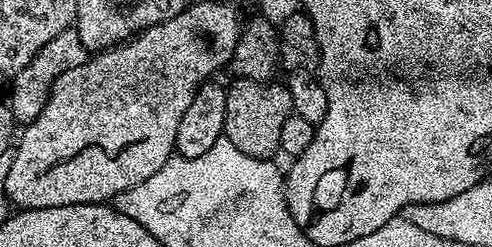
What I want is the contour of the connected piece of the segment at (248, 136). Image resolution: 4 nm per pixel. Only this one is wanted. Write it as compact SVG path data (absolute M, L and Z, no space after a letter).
M236 78L233 83L227 87L224 137L238 148L238 152L246 152L246 156L271 159L272 153L280 150L278 136L282 132L282 123L294 112L287 85L275 86L272 80L255 82L245 78Z

